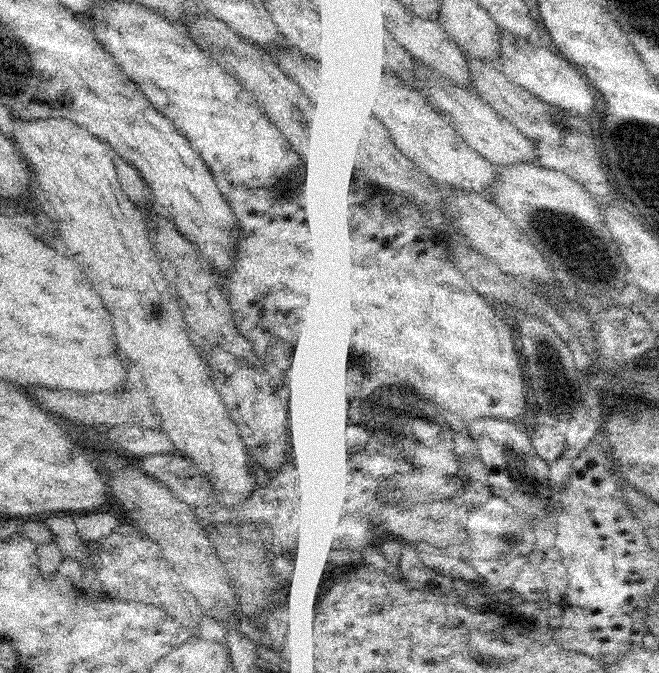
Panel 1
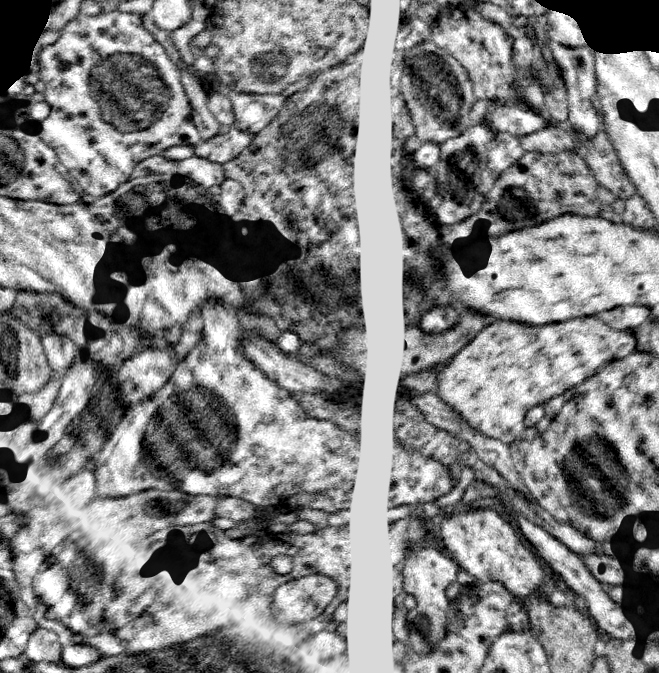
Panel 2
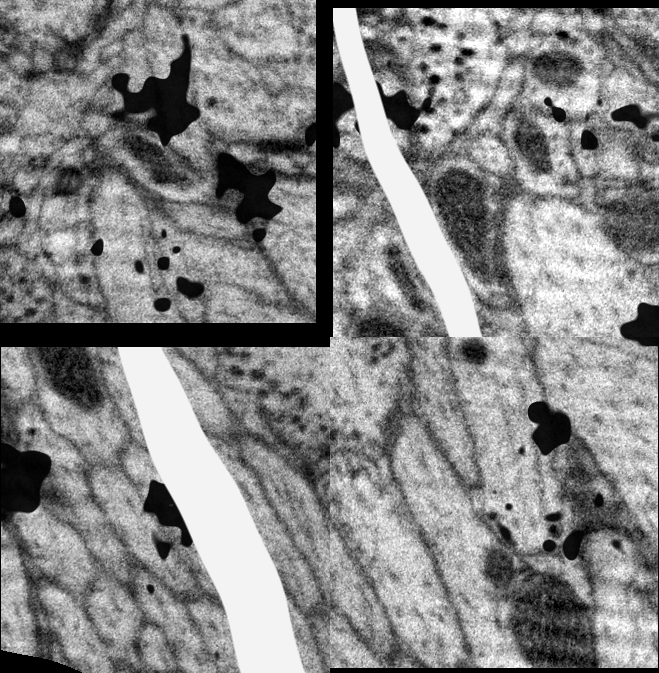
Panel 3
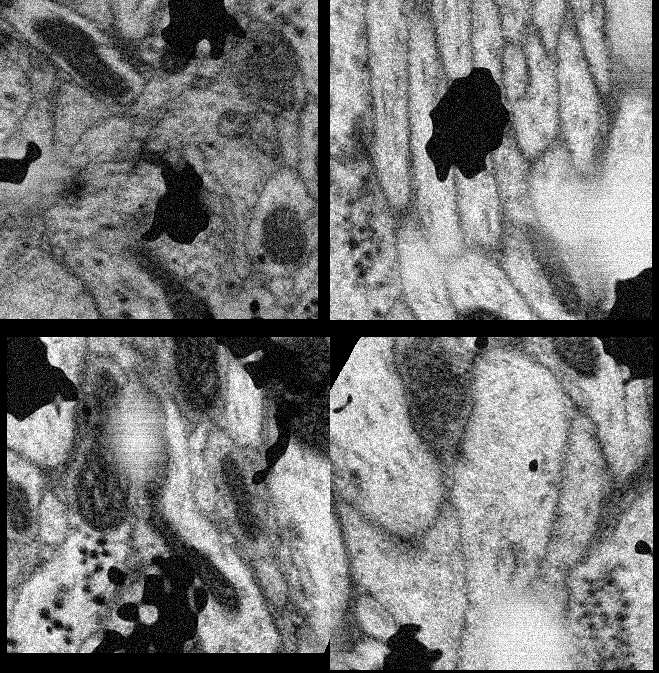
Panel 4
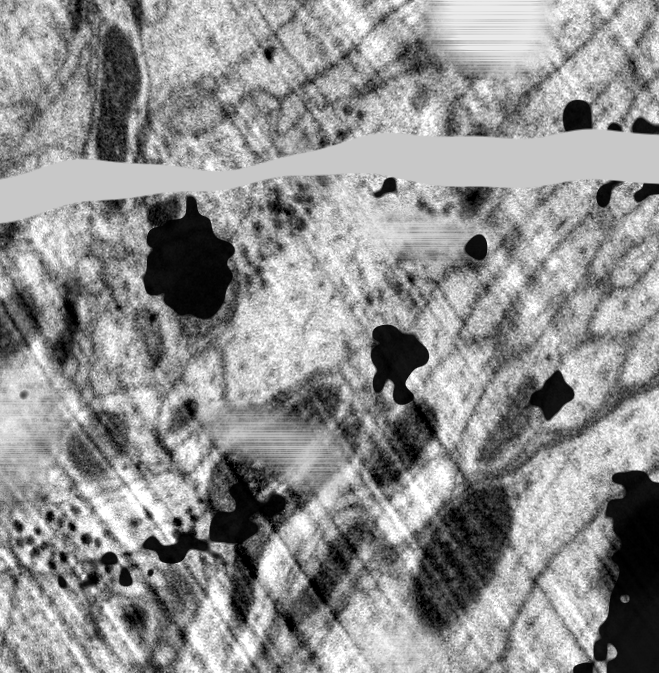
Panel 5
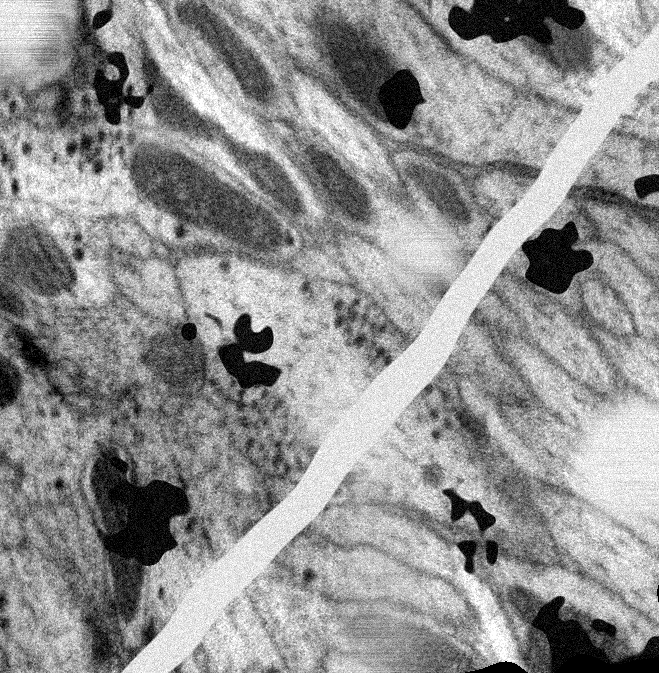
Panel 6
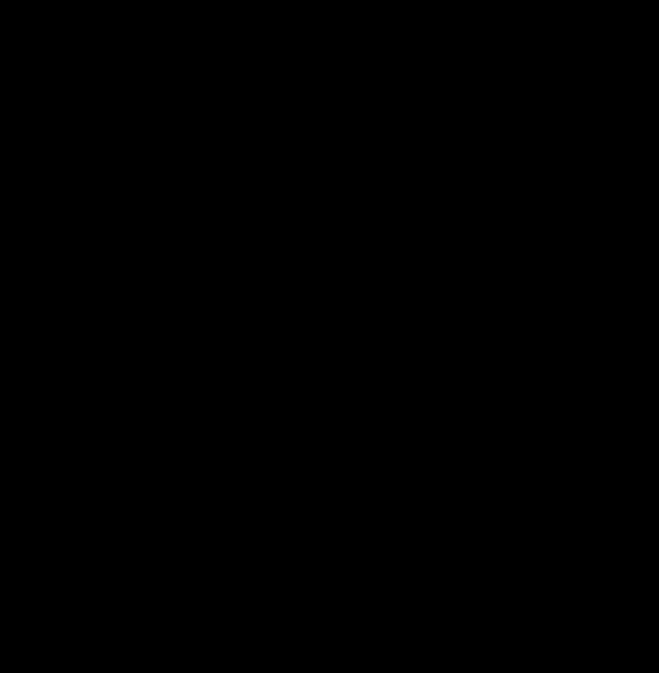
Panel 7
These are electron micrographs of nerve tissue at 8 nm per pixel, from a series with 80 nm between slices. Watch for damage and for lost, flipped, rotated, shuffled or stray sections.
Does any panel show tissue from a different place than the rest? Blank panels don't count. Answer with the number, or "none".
2

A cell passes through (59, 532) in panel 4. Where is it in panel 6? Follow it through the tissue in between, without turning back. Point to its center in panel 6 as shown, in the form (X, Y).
(124, 233)

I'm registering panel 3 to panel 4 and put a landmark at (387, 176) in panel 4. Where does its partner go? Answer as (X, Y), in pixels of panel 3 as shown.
(291, 484)

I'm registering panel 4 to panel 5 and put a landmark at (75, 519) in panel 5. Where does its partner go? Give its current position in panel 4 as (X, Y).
(21, 644)

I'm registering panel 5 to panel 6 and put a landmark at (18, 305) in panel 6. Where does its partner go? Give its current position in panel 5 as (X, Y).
(70, 402)

